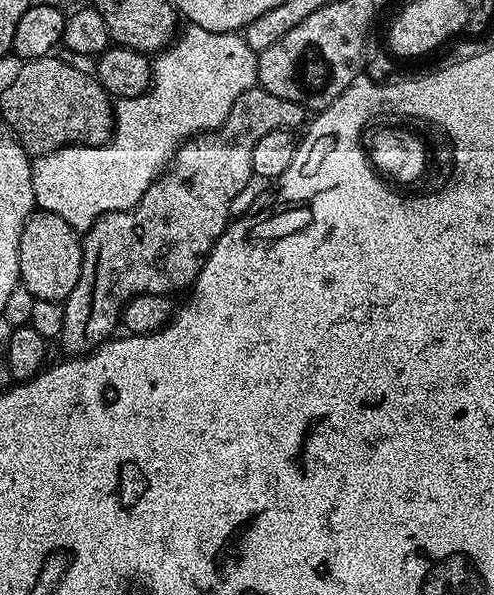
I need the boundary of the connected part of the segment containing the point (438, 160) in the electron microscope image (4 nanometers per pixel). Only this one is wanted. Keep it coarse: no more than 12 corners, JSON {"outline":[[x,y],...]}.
{"outline":[[374,110],[354,146],[386,194],[448,185],[454,157],[426,118]]}

